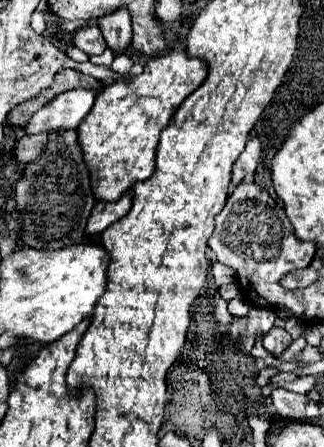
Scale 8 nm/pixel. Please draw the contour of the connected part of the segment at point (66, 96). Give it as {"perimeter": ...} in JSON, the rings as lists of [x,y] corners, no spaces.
{"perimeter":[[[75,89],[57,95],[51,103],[39,109],[29,123],[25,133],[47,133],[53,129],[75,129],[95,103],[95,93],[87,89]]]}

